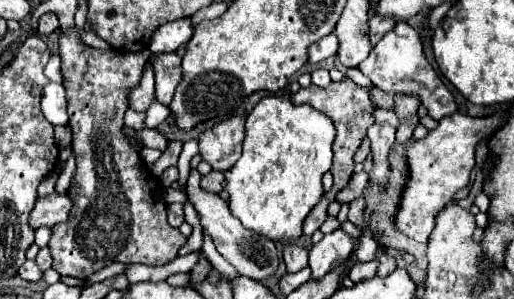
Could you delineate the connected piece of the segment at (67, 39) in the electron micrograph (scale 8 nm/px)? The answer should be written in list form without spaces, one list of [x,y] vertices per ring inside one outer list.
[[[76,27],[60,31],[60,57],[62,57],[62,73],[64,87],[68,97],[68,113],[70,113],[70,129],[72,129],[72,151],[76,155],[76,173],[72,177],[72,185],[68,189],[68,197],[72,199],[70,217],[52,229],[52,237],[48,249],[52,253],[54,265],[60,275],[72,275],[86,279],[88,275],[112,265],[112,263],[144,263],[144,265],[166,265],[176,255],[178,249],[186,243],[186,237],[180,229],[174,229],[166,219],[166,203],[160,199],[160,183],[148,171],[146,163],[140,155],[128,145],[122,127],[124,113],[128,109],[128,93],[140,81],[142,67],[150,57],[150,51],[142,51],[140,55],[124,55],[118,51],[100,51],[88,47],[80,41]]]

